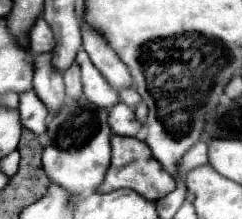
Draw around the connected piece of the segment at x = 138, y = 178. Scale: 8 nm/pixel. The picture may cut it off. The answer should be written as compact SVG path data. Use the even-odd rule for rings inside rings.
M113 136L111 146L113 146L111 166L105 174L103 184L99 186L99 192L113 192L117 188L131 188L131 190L139 192L141 196L155 202L175 188L175 180L171 178L169 172L165 172L159 166L159 162L153 158L153 154L145 142L141 142L137 138L129 138L129 136Z

